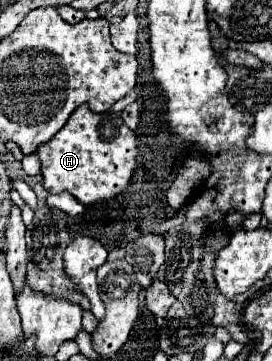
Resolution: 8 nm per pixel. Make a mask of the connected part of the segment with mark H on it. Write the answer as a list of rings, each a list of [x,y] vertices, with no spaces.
[[[86,104],[78,106],[64,128],[46,144],[38,146],[44,188],[50,194],[70,192],[82,204],[94,204],[120,194],[136,168],[136,134],[114,112],[94,114]]]

